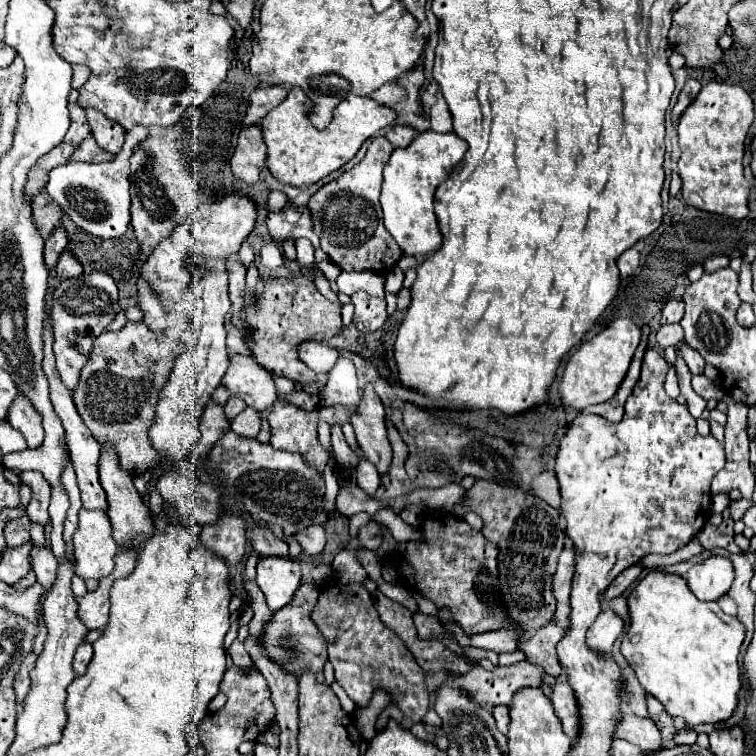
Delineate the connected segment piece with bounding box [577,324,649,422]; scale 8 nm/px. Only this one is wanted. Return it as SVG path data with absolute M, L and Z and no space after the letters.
M643 325L641 330L643 330L643 336L641 336L643 340L641 340L641 344L637 346L637 352L635 352L635 356L633 356L633 360L631 360L631 366L629 366L629 370L627 370L627 376L625 376L623 384L619 386L617 394L613 396L613 400L603 402L603 404L597 404L597 406L591 406L591 410L577 412L577 416L581 416L581 414L601 414L601 416L605 416L605 418L607 418L607 420L611 420L611 422L621 422L621 420L623 420L623 404L625 404L627 396L631 394L631 390L633 390L635 382L639 380L639 372L641 372L641 360L643 360L645 348L647 348L649 325Z

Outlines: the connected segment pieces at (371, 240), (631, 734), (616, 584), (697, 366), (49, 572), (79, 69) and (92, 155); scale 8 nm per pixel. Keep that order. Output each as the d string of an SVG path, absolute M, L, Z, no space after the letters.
M373 138L365 158L357 166L345 170L337 180L331 180L321 186L309 200L313 230L321 238L321 250L341 270L363 272L365 266L365 270L385 272L393 268L403 256L401 248L397 246L397 242L393 242L393 238L389 238L389 232L381 222L379 206L383 168L391 152L393 144L387 142L387 138Z
M623 712L617 720L613 738L617 738L617 736L637 744L647 754L651 750L657 750L659 742L661 742L659 730L651 718L639 718L639 716L629 714L629 712Z
M639 564L629 566L627 570L623 570L623 572L609 584L609 588L607 588L601 596L603 596L603 598L615 598L615 596L619 596L619 594L641 574L641 570L643 570L643 566L639 566Z
M677 342L675 344L675 354L677 354L677 358L681 358L687 364L687 368L691 370L691 374L703 374L705 360L701 358L701 354L697 350L693 350L691 346L687 346L685 342Z
M33 546L31 564L33 564L33 570L37 574L37 582L41 582L41 586L45 590L49 590L57 580L59 560L53 556L53 552L49 548L35 548Z
M72 65L72 88L79 89L88 79L90 75L90 69L85 65Z
M89 136L89 138L85 138L85 142L83 142L81 146L75 148L75 152L73 152L71 158L73 158L73 160L83 160L83 162L85 162L85 160L87 160L87 162L107 162L107 160L113 160L115 156L109 154L109 152L105 152L105 150L101 150L101 148L97 146L95 138Z

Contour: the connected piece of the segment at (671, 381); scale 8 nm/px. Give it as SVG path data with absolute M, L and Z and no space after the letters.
M671 366L669 372L667 372L665 392L667 392L671 398L677 398L677 396L679 396L679 386L677 386L677 376L675 376L675 368L673 368L673 366Z

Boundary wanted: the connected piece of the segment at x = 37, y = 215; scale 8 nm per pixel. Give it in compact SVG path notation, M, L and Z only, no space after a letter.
M45 190L33 200L33 222L41 238L49 238L51 232L59 226L61 220L61 208L45 194Z

